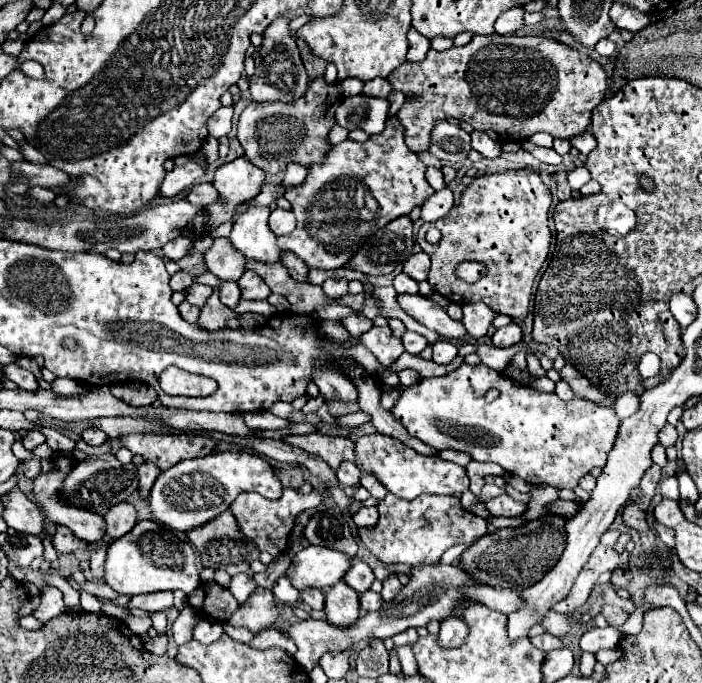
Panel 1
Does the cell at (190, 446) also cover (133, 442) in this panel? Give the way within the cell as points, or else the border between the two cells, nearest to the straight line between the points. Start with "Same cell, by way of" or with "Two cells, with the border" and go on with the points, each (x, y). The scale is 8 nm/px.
Same cell, by way of (144, 449)

